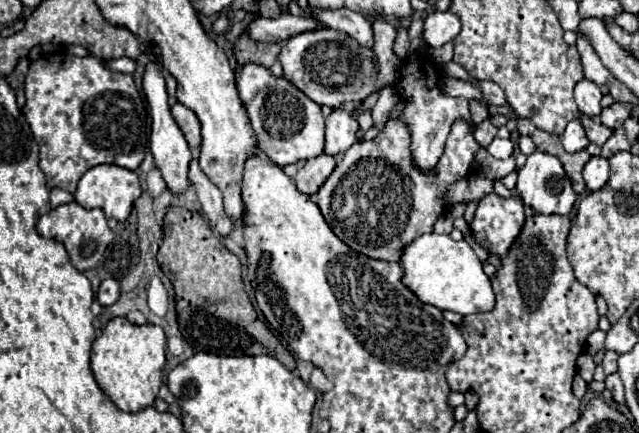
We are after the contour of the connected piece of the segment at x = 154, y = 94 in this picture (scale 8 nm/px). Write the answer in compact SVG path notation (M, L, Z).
M149 45L145 49L145 55L149 57L147 65L145 65L145 75L143 75L143 91L151 109L151 119L153 119L153 129L151 129L151 153L155 159L155 165L159 167L159 171L163 173L163 179L167 183L167 187L175 193L181 193L187 189L189 179L187 179L187 171L189 171L189 161L191 161L191 153L187 147L187 141L181 133L181 129L177 127L177 123L173 121L171 115L171 107L167 101L167 87L165 87L165 77L163 77L163 67L161 67L161 49L157 45Z

